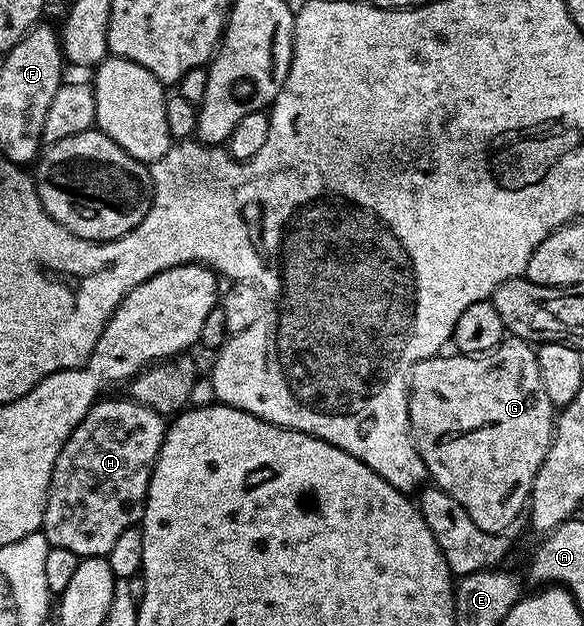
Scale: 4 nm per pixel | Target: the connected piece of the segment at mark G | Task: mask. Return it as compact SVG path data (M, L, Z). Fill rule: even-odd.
M509 337L502 342L500 347L484 355L445 354L438 353L432 355L430 359L419 361L407 376L409 380L409 433L413 437L419 457L423 457L423 465L428 478L441 490L446 491L451 497L455 497L455 501L459 501L459 505L463 505L463 509L467 509L467 517L471 517L471 521L475 521L475 525L479 529L494 533L508 532L507 529L516 521L517 514L526 510L529 502L529 490L533 488L535 481L535 473L539 473L539 465L543 465L543 457L547 457L547 449L553 440L555 408L547 397L547 389L543 389L543 377L539 377L537 352L532 342Z

